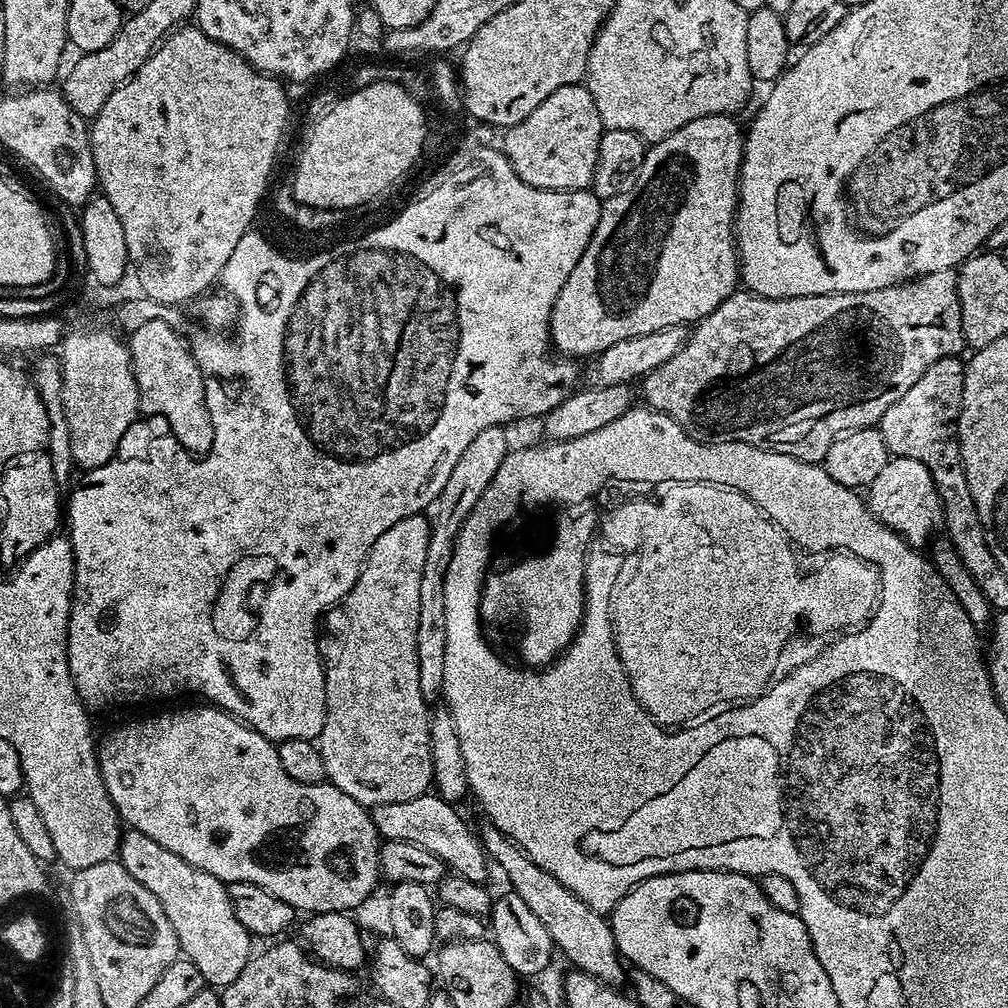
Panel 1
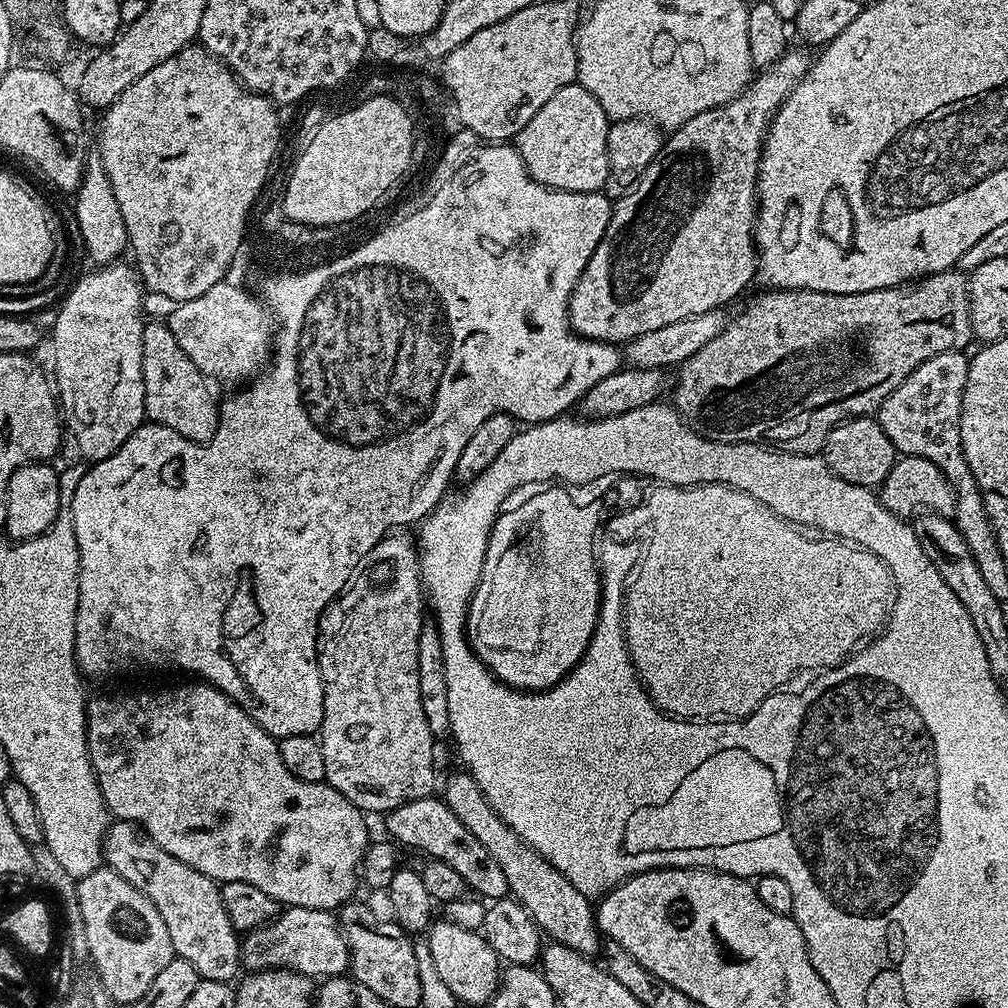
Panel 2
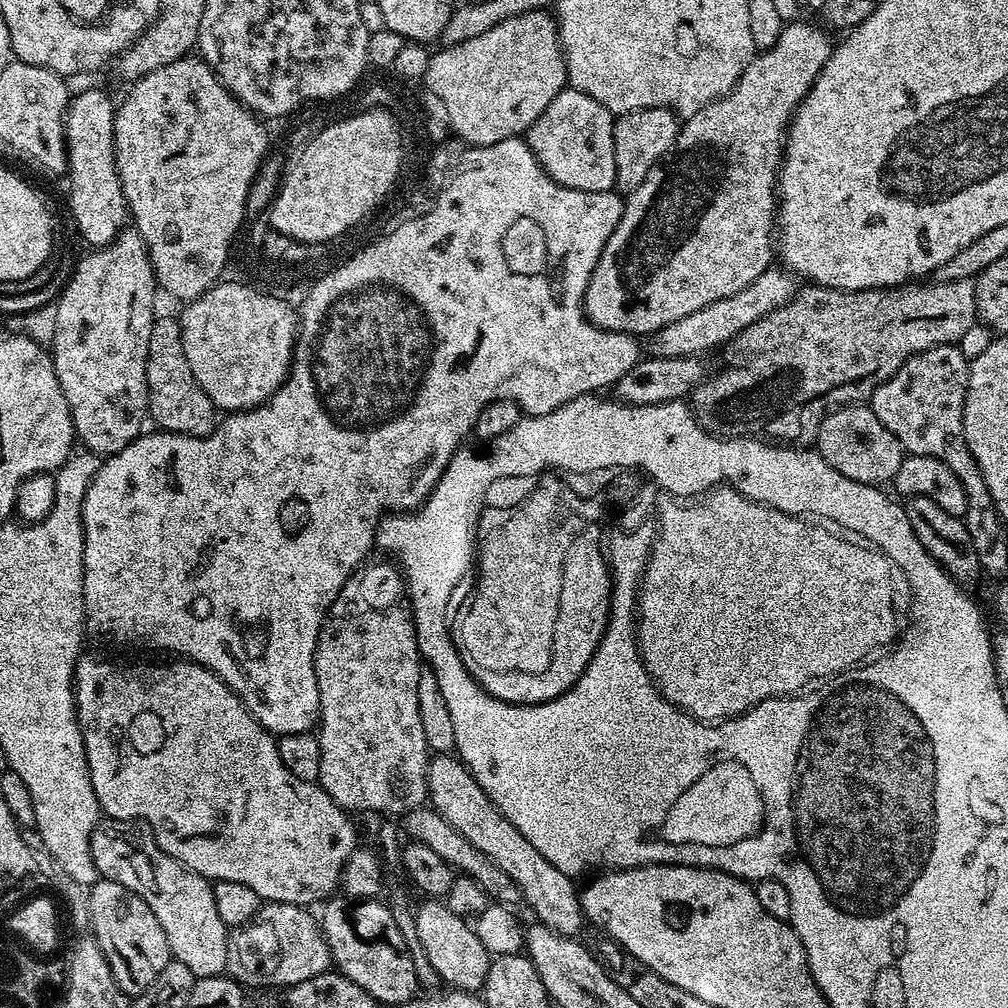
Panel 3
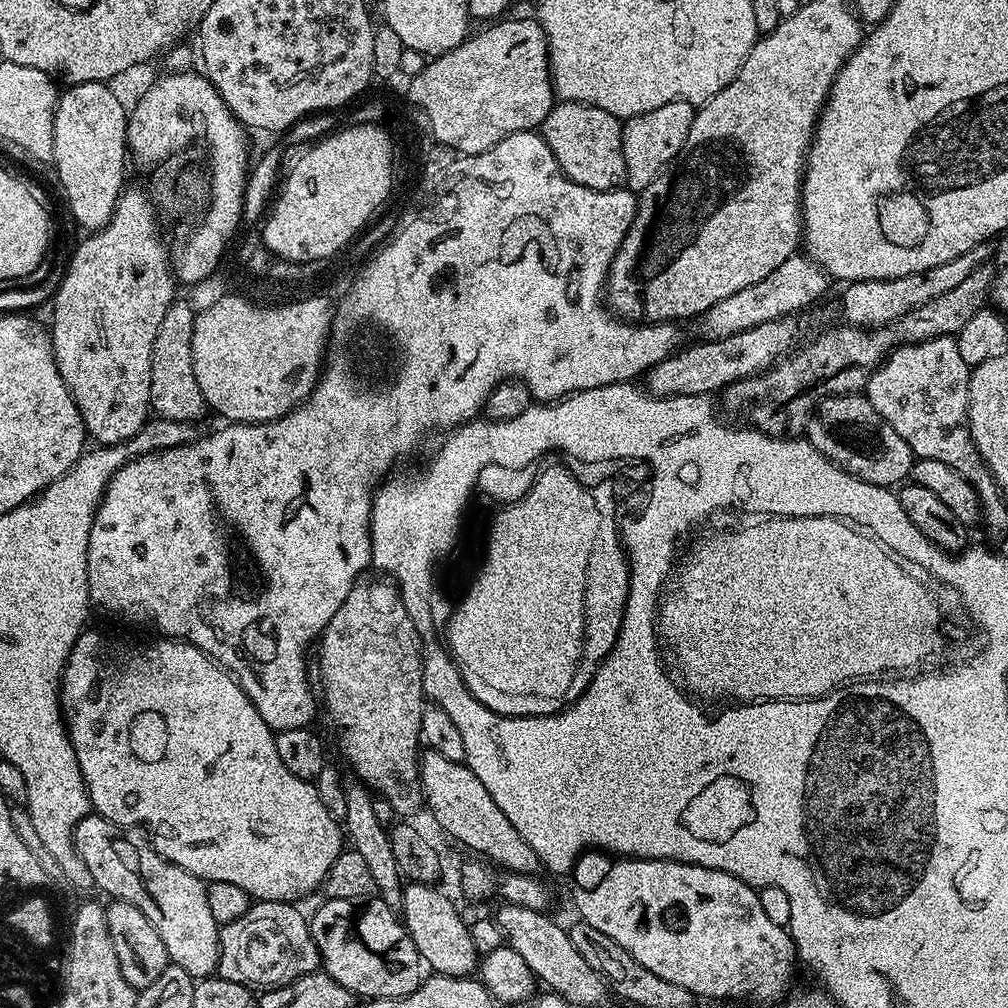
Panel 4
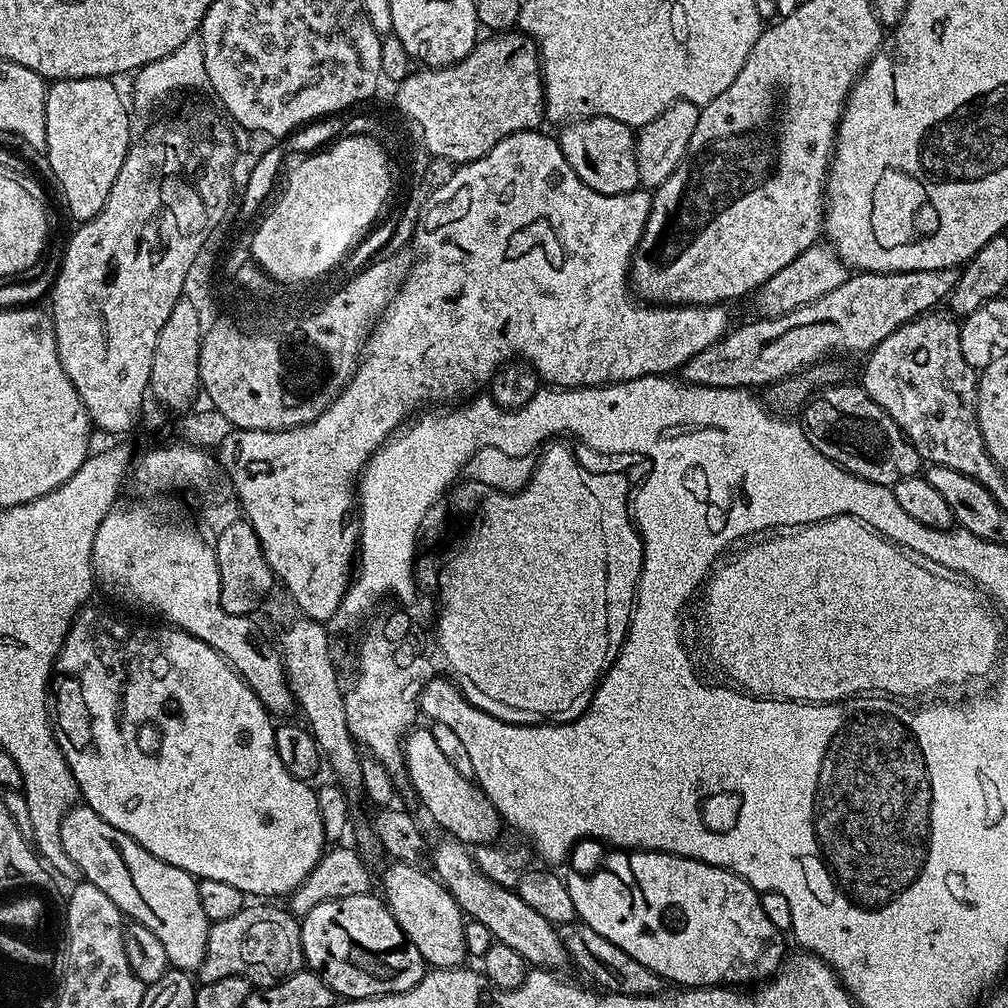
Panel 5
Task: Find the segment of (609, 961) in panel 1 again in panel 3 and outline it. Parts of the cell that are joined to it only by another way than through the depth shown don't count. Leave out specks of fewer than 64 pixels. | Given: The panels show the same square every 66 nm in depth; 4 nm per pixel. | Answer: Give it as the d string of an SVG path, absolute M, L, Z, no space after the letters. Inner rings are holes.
M436 754L429 759L428 800L431 807L446 818L446 822L450 822L450 826L474 842L486 858L498 862L498 866L502 866L502 870L518 882L523 903L528 903L536 911L535 919L539 923L563 936L577 935L576 931L586 924L586 917L580 906L580 892L572 885L575 884L573 877L562 874L558 866L546 862L546 858L542 858L542 854L538 854L538 850L534 850L534 846L518 834L516 827L492 805L492 799L482 790L482 786L478 786L463 760L452 754Z

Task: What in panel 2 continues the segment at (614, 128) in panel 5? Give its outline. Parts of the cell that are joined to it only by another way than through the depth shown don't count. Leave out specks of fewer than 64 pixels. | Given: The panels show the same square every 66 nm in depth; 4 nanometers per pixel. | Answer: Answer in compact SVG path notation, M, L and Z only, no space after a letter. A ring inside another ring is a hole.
M579 82L562 86L514 138L516 153L539 184L557 192L598 192L609 179L607 134L610 121L598 98Z

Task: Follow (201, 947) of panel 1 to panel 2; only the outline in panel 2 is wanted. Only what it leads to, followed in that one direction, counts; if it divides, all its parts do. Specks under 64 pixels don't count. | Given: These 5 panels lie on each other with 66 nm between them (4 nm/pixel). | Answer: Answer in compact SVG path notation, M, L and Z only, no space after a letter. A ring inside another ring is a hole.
M117 819L109 827L102 860L158 906L158 914L162 914L162 922L166 922L166 930L170 930L173 953L190 962L201 978L231 981L232 975L241 971L242 940L222 904L217 881L162 850L151 834L132 820Z

